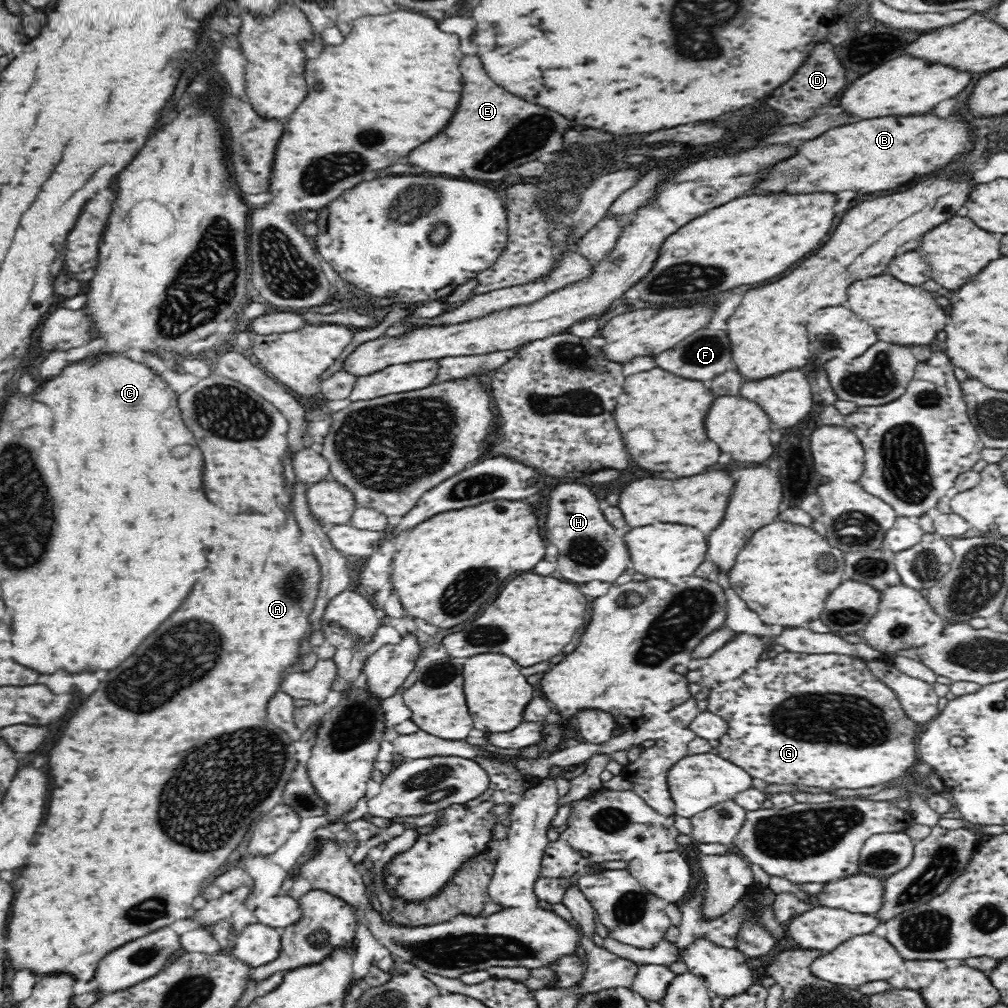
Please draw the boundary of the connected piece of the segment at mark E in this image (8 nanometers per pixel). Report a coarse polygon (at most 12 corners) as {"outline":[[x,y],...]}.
{"outline":[[464,56],[446,130],[406,156],[500,180],[562,148],[566,117],[496,86]]}

